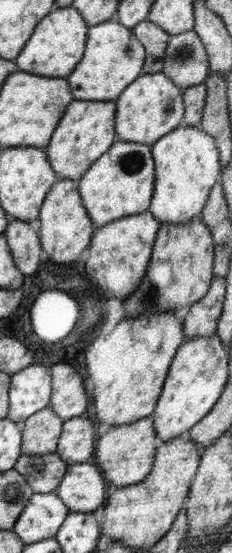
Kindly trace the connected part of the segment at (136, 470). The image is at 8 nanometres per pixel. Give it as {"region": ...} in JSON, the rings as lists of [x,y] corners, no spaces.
{"region":[[[146,417],[127,425],[110,427],[104,436],[97,439],[93,456],[111,488],[130,486],[142,482],[148,476],[154,464],[158,445],[152,419]]]}

